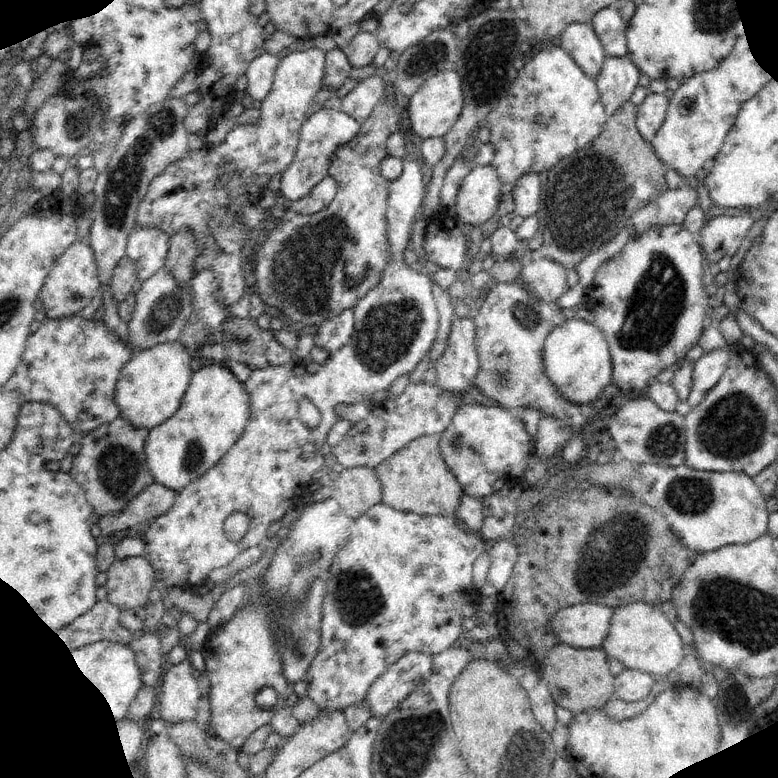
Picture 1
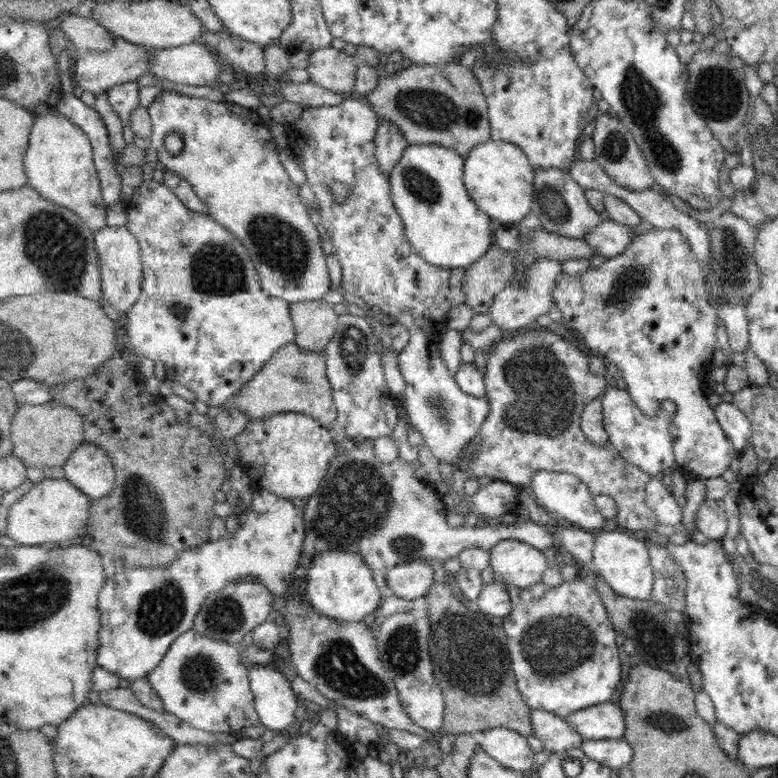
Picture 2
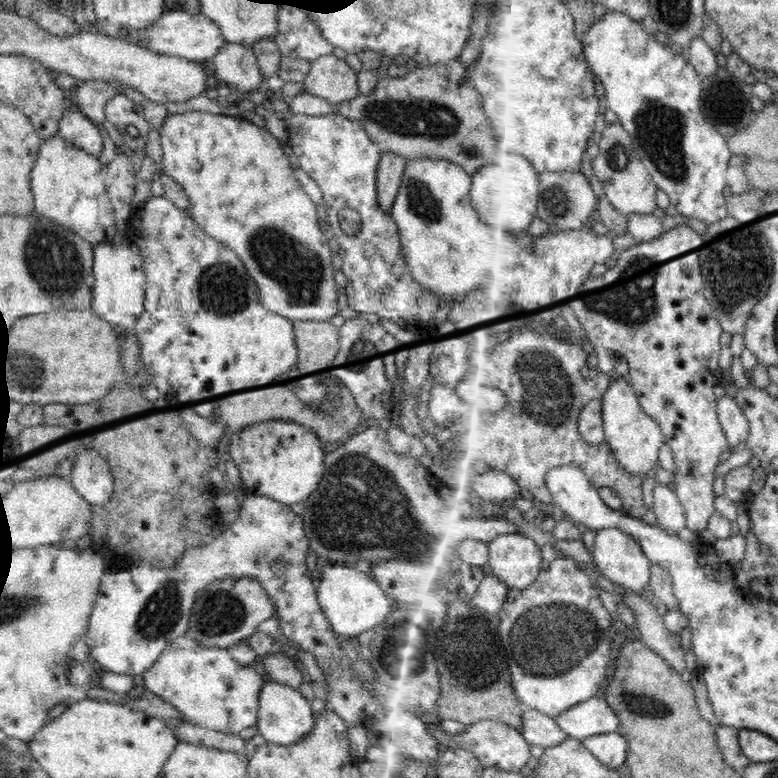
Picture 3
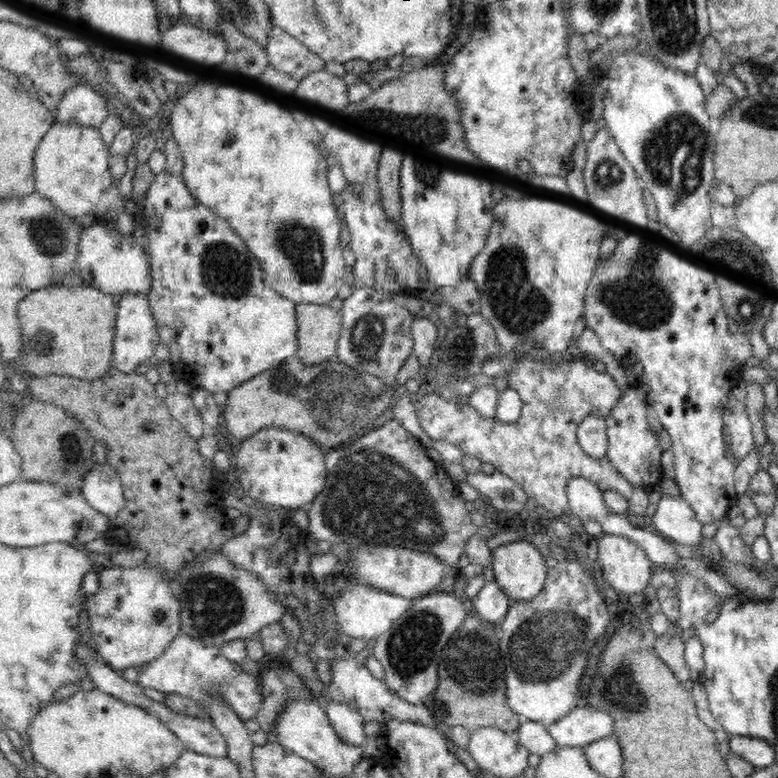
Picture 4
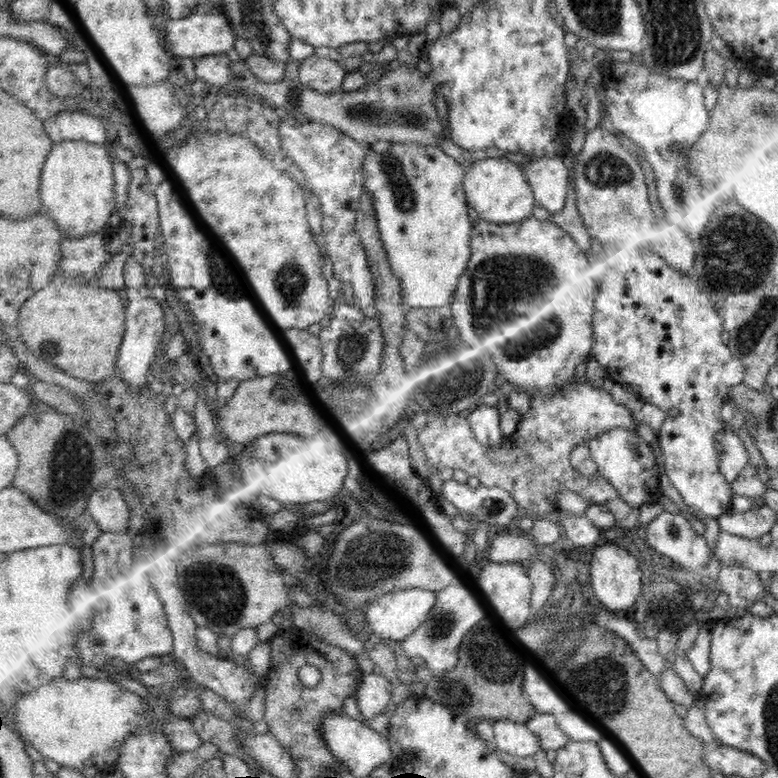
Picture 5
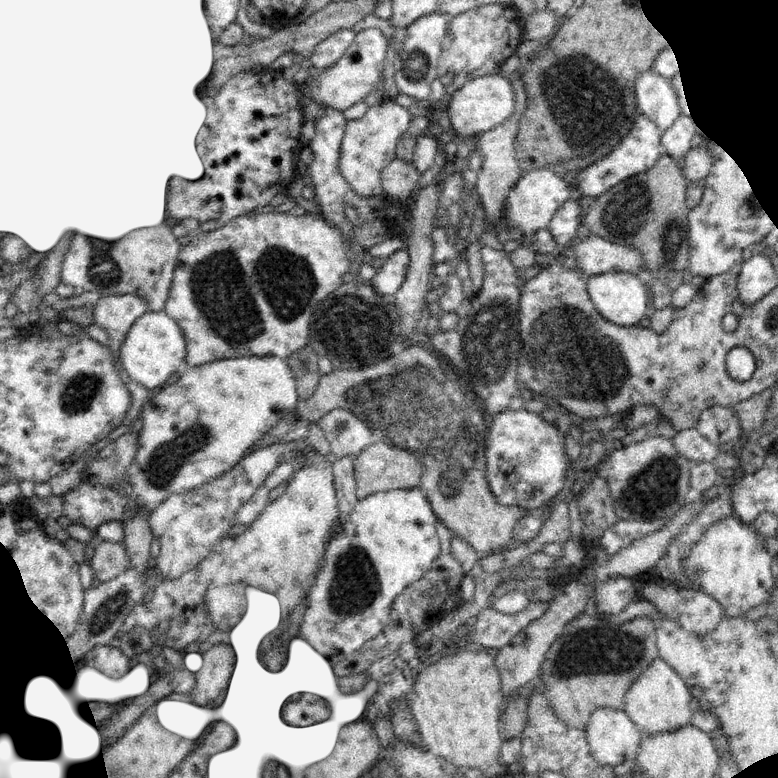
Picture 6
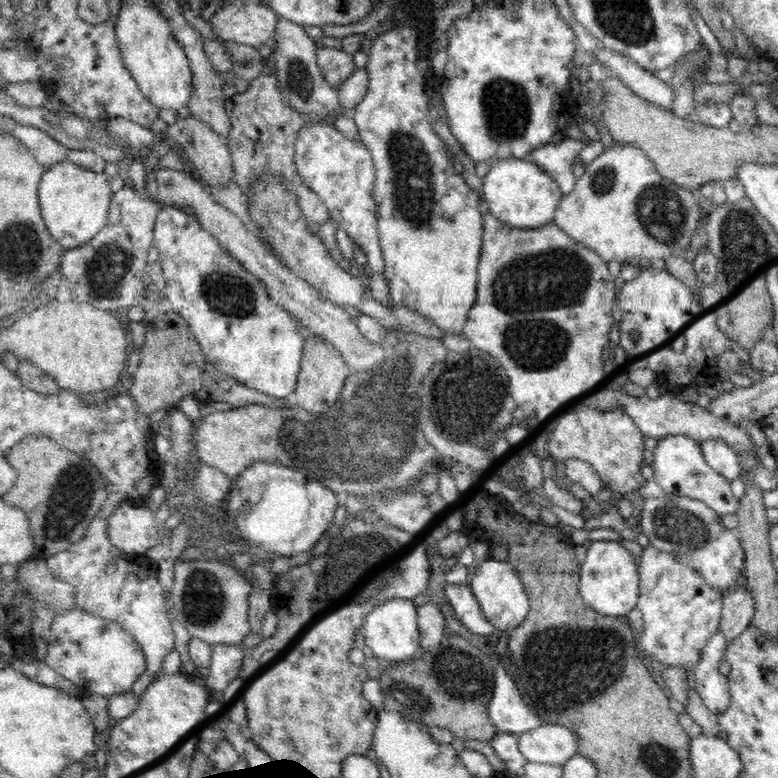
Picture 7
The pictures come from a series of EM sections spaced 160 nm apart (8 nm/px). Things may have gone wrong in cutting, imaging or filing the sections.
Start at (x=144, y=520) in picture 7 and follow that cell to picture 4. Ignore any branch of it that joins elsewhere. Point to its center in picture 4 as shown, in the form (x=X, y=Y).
(x=103, y=487)

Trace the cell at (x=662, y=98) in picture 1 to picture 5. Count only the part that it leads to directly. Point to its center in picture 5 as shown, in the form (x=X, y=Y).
(x=510, y=737)

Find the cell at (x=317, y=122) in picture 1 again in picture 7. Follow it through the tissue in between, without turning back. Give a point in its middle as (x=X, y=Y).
(x=610, y=441)

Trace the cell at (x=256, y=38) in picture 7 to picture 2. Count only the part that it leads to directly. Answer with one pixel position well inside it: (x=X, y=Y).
(x=160, y=24)

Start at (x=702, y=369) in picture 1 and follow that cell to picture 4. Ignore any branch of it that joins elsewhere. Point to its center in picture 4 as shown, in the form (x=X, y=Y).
(x=305, y=729)

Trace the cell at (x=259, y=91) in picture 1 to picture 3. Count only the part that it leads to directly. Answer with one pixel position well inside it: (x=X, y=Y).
(x=735, y=425)

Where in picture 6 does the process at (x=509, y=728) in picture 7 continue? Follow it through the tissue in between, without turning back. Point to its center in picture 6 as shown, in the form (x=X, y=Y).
(x=636, y=152)

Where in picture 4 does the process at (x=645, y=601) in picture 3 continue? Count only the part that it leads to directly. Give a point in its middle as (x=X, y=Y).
(x=669, y=647)

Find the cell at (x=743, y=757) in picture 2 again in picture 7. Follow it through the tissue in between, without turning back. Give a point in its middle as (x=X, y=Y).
(x=713, y=763)

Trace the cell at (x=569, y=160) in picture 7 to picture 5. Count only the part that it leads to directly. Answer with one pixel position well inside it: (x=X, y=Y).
(x=548, y=177)

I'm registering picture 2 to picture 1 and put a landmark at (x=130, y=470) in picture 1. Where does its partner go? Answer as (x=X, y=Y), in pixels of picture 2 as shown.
(x=433, y=121)

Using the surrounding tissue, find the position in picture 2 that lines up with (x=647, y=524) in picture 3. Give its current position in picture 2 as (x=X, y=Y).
(x=648, y=534)

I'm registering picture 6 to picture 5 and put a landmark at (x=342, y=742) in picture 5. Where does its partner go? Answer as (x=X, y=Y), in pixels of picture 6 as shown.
(x=752, y=314)

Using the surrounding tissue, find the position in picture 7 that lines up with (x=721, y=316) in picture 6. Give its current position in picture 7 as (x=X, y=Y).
(x=327, y=715)

